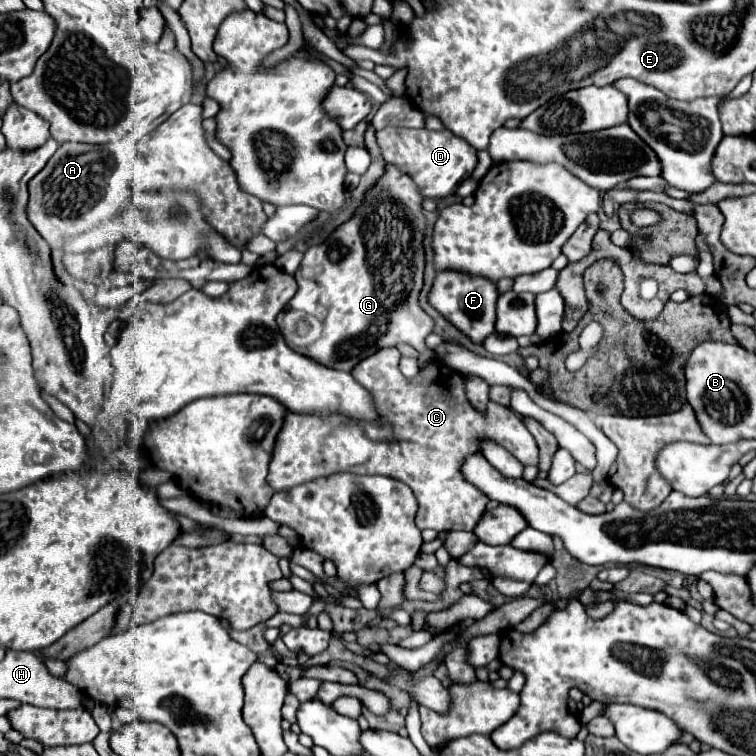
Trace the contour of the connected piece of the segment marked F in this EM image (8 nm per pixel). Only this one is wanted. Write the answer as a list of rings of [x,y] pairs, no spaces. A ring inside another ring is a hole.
[[[437,272],[435,282],[427,294],[427,302],[457,330],[461,330],[471,342],[481,344],[489,334],[495,332],[495,300],[497,288],[485,278],[469,278],[459,272]]]

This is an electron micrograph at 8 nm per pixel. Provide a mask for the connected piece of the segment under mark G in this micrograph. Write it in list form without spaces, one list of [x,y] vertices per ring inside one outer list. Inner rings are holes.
[[[387,164],[387,174],[367,192],[367,198],[355,216],[339,226],[327,242],[305,252],[303,262],[295,272],[299,290],[277,316],[279,330],[291,350],[341,372],[351,372],[353,366],[367,356],[397,344],[409,344],[419,352],[417,362],[421,370],[429,366],[429,362],[435,362],[435,352],[425,344],[425,338],[433,328],[433,320],[417,304],[425,266],[425,216],[421,212],[421,202],[423,198],[413,180],[395,166]]]

